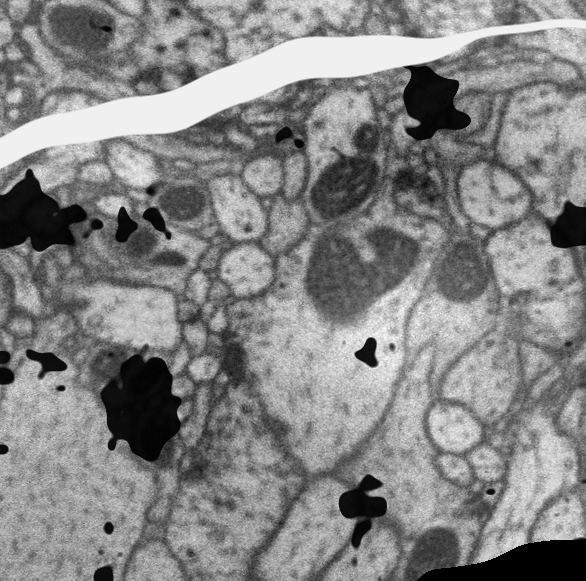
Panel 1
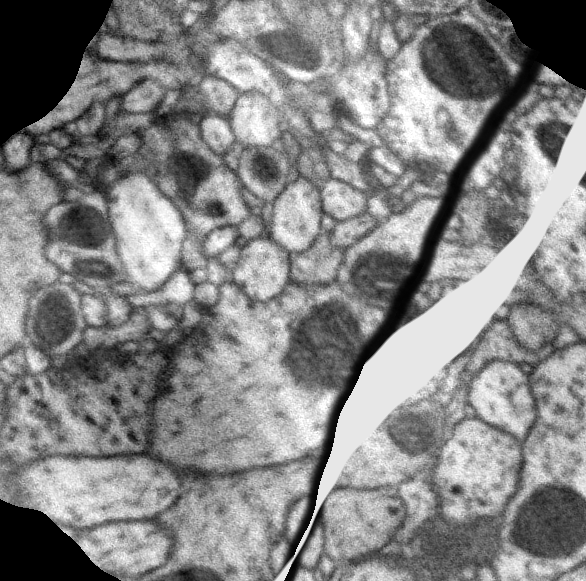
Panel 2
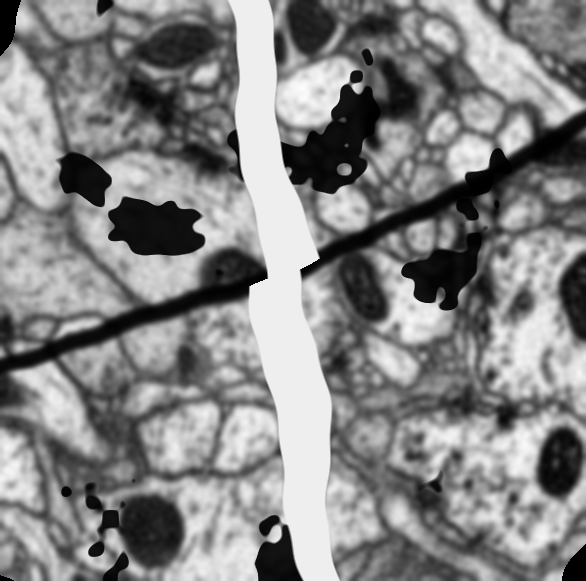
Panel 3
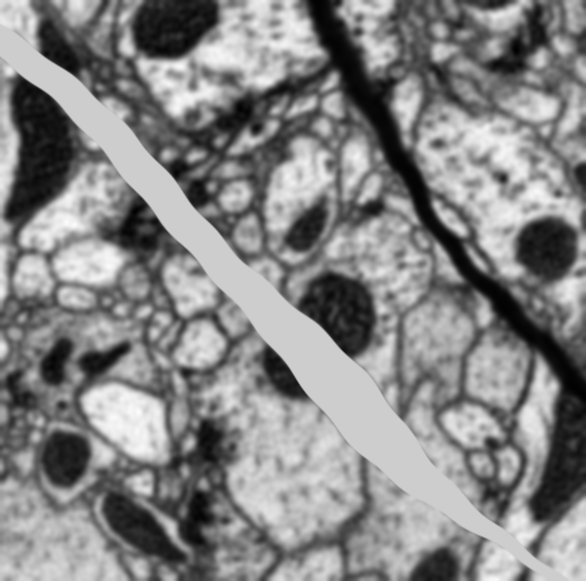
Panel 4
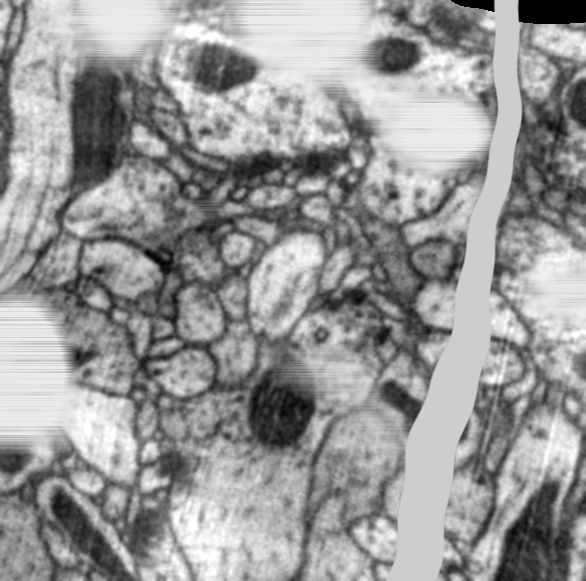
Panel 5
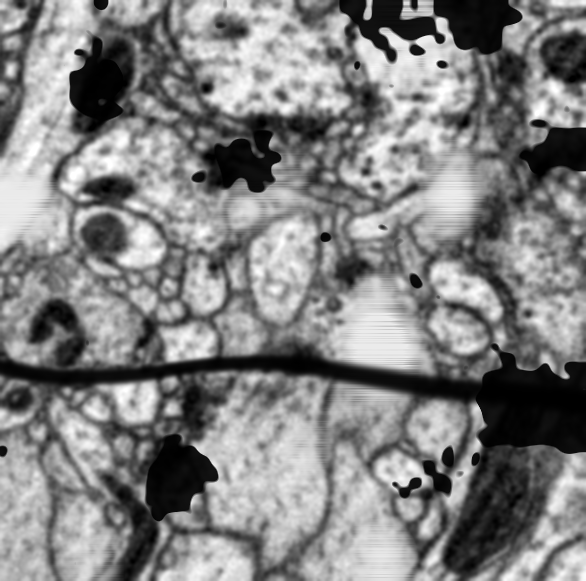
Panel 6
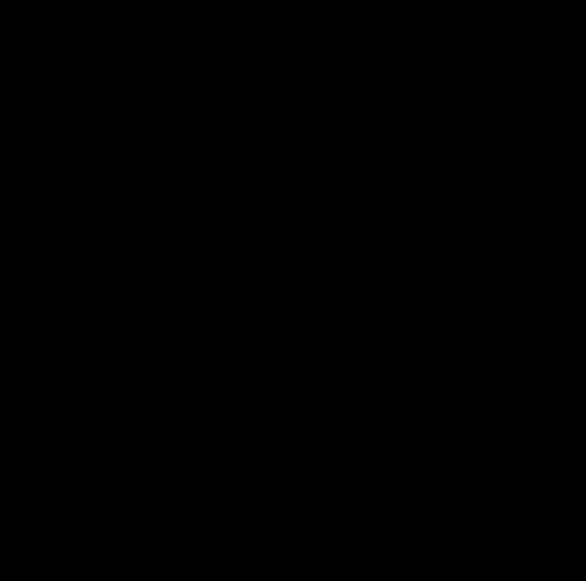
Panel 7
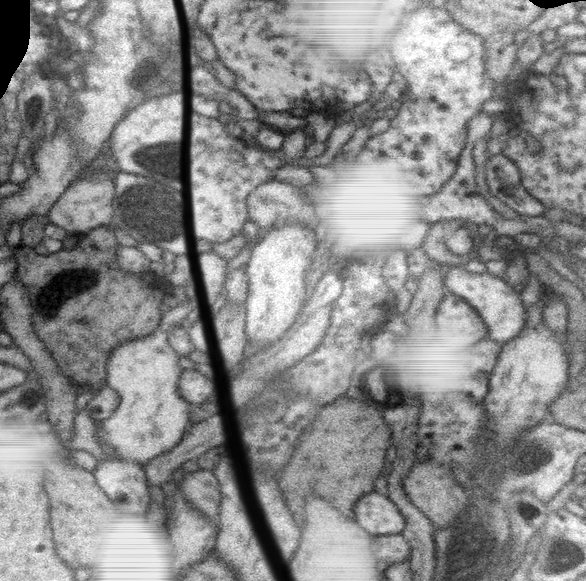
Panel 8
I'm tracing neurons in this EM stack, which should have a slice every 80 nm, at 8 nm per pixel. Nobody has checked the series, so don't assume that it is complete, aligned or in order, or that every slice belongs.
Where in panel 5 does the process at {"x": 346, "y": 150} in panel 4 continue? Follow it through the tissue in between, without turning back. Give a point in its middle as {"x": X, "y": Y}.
{"x": 340, "y": 259}

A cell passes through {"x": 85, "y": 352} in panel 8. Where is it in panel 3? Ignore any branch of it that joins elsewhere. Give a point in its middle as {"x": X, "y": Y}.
{"x": 404, "y": 87}

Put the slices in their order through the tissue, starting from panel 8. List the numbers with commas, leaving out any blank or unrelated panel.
8, 6, 5, 4, 3, 2, 1

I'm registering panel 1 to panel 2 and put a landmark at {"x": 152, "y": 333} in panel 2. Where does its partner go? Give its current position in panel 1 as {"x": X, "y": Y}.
{"x": 216, "y": 384}

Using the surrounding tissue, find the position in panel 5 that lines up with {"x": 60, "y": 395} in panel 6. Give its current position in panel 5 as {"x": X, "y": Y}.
{"x": 46, "y": 466}

